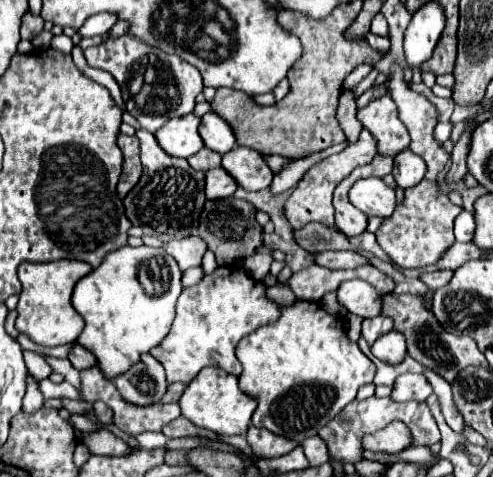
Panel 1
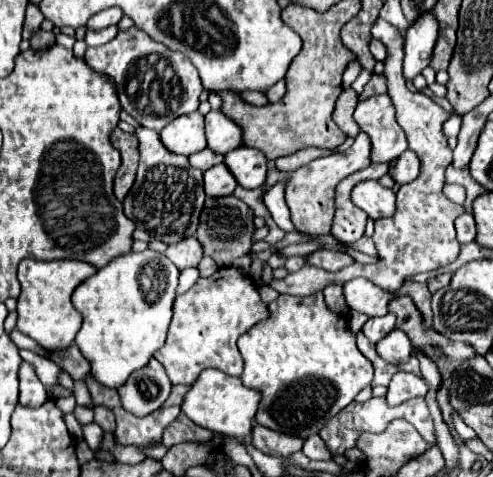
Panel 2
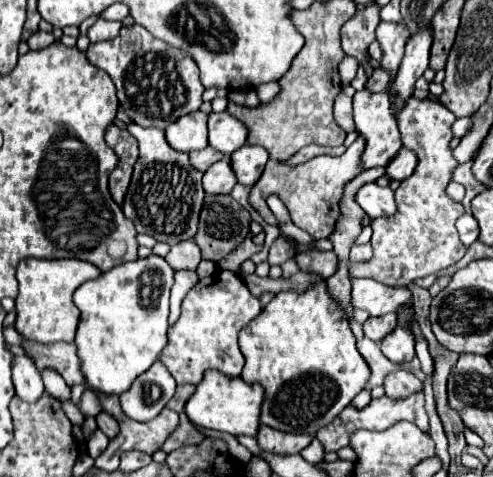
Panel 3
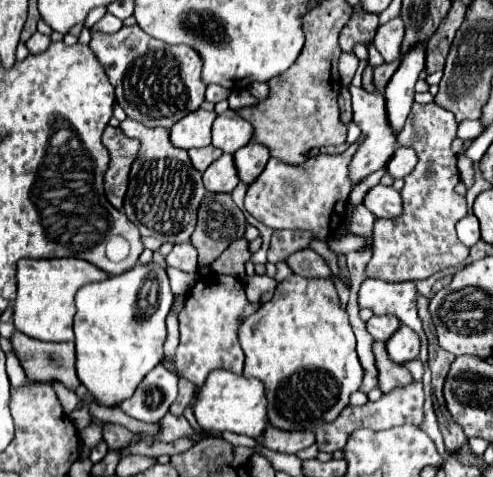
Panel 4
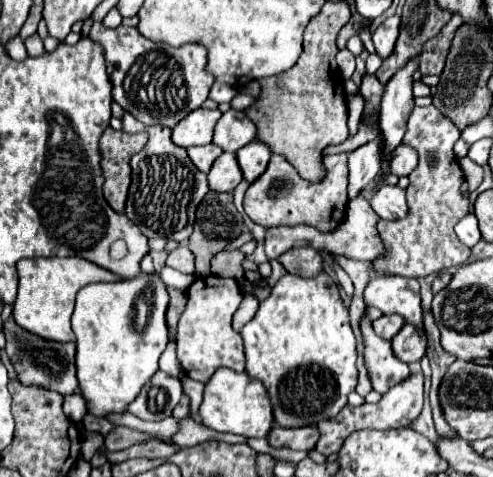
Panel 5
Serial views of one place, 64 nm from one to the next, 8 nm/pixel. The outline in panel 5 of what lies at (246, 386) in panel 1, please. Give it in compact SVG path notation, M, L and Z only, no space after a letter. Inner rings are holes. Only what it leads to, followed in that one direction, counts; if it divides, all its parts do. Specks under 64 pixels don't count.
M320 272L318 276L304 278L296 274L282 276L272 288L270 296L260 302L256 316L240 330L246 350L246 372L262 380L266 386L276 424L284 428L316 426L322 418L336 416L346 406L346 396L354 392L358 368L356 368L356 338L348 320L348 308L344 306L336 282Z

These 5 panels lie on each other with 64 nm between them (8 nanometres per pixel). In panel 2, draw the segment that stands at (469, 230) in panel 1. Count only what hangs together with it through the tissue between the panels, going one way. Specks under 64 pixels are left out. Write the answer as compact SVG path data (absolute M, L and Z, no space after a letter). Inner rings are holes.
M462 214L456 218L456 232L458 232L458 240L460 244L468 244L476 238L476 224L474 224L474 216L472 214Z

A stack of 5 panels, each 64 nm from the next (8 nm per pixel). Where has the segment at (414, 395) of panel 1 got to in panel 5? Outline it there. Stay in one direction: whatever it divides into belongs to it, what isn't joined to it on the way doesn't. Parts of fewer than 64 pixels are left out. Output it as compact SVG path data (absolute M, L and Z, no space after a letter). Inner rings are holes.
M364 312L360 318L360 332L364 338L364 364L368 370L368 378L372 382L372 390L378 394L386 394L394 384L410 376L408 364L400 362L388 340L382 340L372 330L372 320Z

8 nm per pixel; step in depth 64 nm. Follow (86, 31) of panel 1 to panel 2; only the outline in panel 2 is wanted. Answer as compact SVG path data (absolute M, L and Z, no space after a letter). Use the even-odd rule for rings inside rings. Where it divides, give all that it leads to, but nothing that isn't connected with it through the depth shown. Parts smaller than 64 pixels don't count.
M108 8L108 10L98 12L96 16L92 16L92 18L88 20L88 28L96 28L96 30L98 30L98 28L106 28L106 26L118 24L122 16L124 16L124 14L120 12L120 8Z

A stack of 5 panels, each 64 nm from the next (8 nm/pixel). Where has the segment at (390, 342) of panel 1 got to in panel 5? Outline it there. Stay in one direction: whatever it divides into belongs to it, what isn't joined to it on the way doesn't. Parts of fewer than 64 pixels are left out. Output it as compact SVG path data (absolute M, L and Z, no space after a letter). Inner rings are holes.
M404 324L404 328L392 338L392 348L402 362L416 362L426 354L426 334L412 324Z

